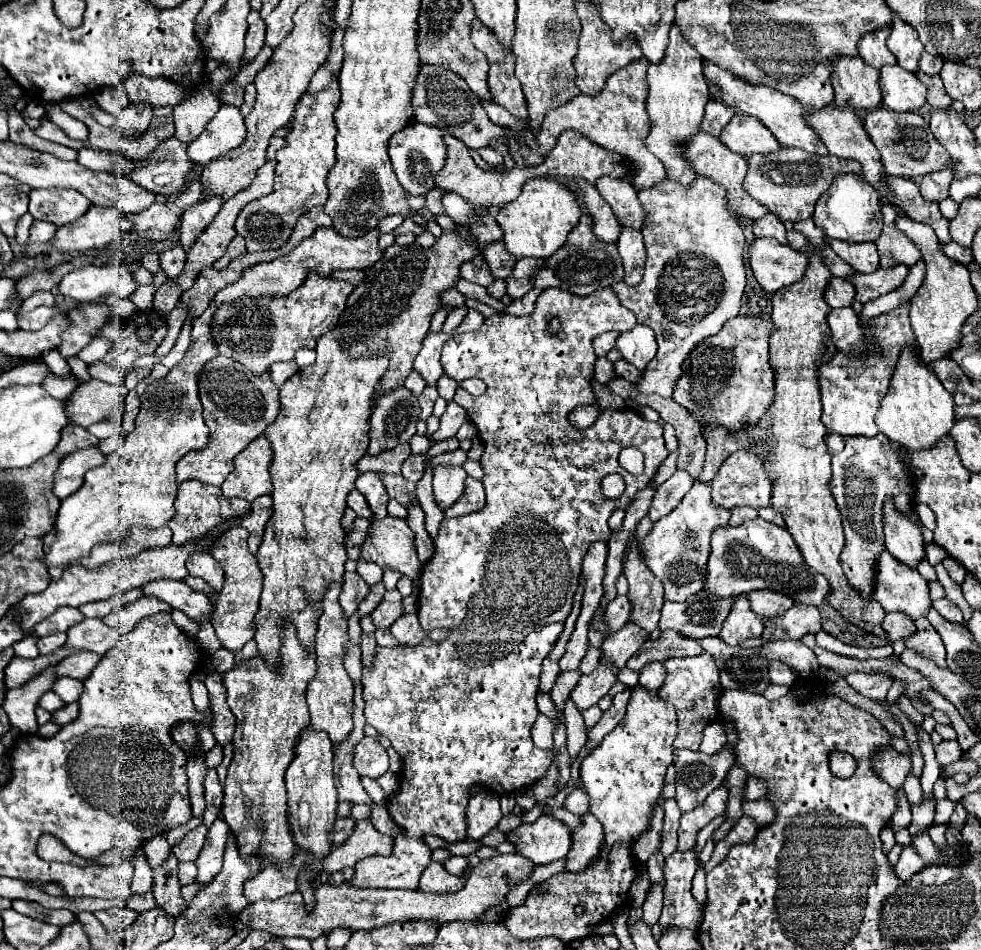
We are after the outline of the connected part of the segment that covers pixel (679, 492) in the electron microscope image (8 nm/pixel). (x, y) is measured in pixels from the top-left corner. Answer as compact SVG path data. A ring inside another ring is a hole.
M678 470L672 478L668 478L662 486L658 486L656 490L656 496L654 496L654 502L650 506L650 520L658 520L666 514L670 514L681 500L684 498L684 494L688 492L694 484L694 480L690 478L688 472L682 472Z

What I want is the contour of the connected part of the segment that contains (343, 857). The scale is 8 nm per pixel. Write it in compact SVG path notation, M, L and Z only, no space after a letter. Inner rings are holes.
M360 820L352 836L342 844L334 846L332 852L324 858L324 872L338 872L348 866L354 866L366 856L390 856L394 848L394 838L380 834L370 822Z

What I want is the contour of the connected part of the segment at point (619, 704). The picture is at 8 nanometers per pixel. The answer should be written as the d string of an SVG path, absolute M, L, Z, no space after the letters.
M626 688L624 692L620 692L620 694L614 696L612 708L606 710L606 712L602 714L600 722L588 732L588 744L598 746L598 744L602 742L602 738L604 738L606 734L610 734L610 732L618 726L618 722L626 716L626 706L628 706L628 700L630 700L630 692L632 692L632 690Z

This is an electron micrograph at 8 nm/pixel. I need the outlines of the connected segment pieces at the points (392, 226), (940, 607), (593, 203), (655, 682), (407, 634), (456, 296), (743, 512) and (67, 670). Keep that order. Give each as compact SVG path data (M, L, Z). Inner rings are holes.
M400 214L388 216L385 220L385 217L380 220L378 226L382 233L390 233L399 227L404 221L404 217Z
M948 598L934 600L934 602L932 602L932 608L936 608L938 614L940 614L942 618L946 618L948 622L962 624L962 612L960 612L960 608L958 608L954 602L950 602Z
M576 180L580 190L582 190L582 196L584 196L584 202L590 210L590 216L594 220L594 234L602 240L602 242L616 242L618 236L620 236L620 224L612 212L612 208L608 206L608 202L604 202L604 198L598 194L596 186L584 182L584 180Z
M654 662L654 664L648 664L642 672L640 672L640 686L646 688L646 690L658 690L662 680L664 680L666 672L664 672L664 666L662 662Z
M418 614L400 616L400 620L390 626L390 632L402 646L416 646L426 638L426 632L420 628Z
M448 288L448 290L444 290L444 296L442 296L442 302L446 302L446 304L452 304L452 306L464 306L464 296L458 292L458 290L454 290L454 288Z
M734 508L732 510L732 518L730 518L730 526L738 526L748 518L756 518L758 512L754 508Z
M80 652L76 656L68 656L56 666L56 678L68 676L68 678L86 680L90 676L92 668L98 664L98 660L100 660L100 656L96 652Z

